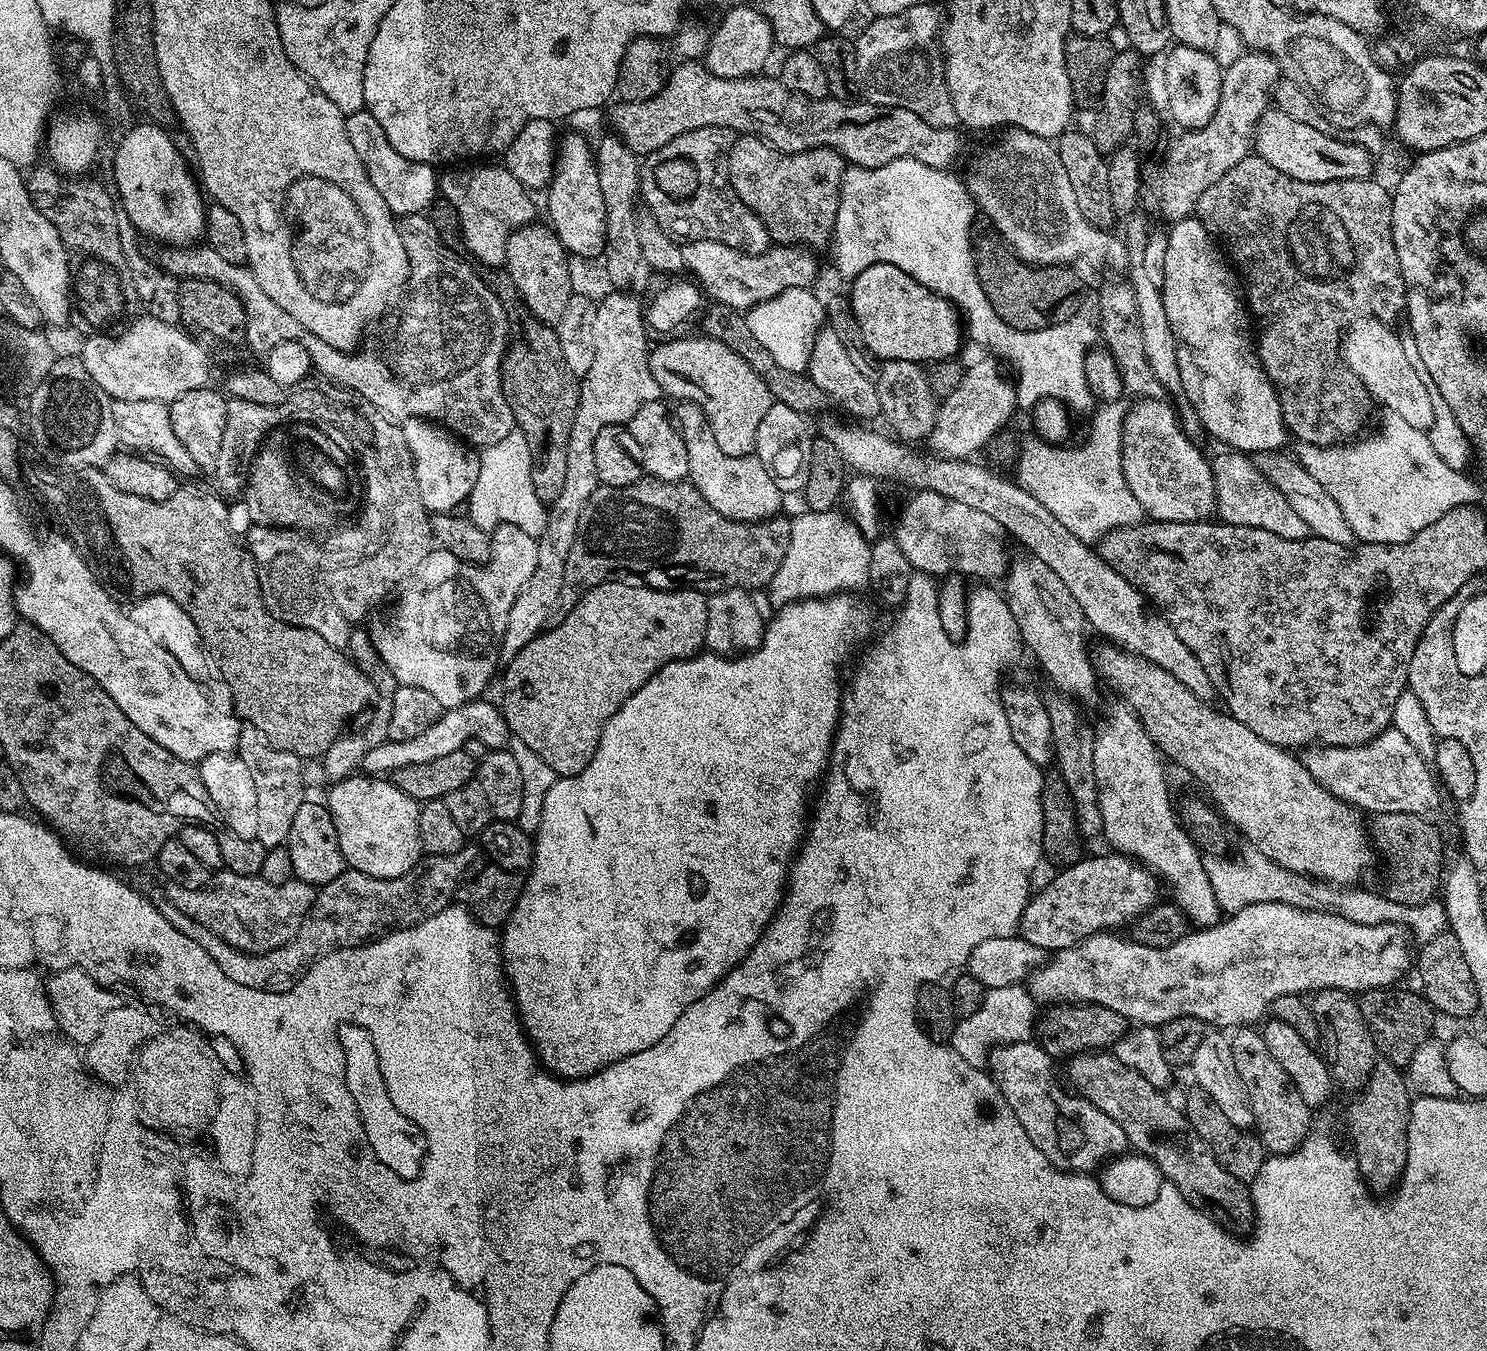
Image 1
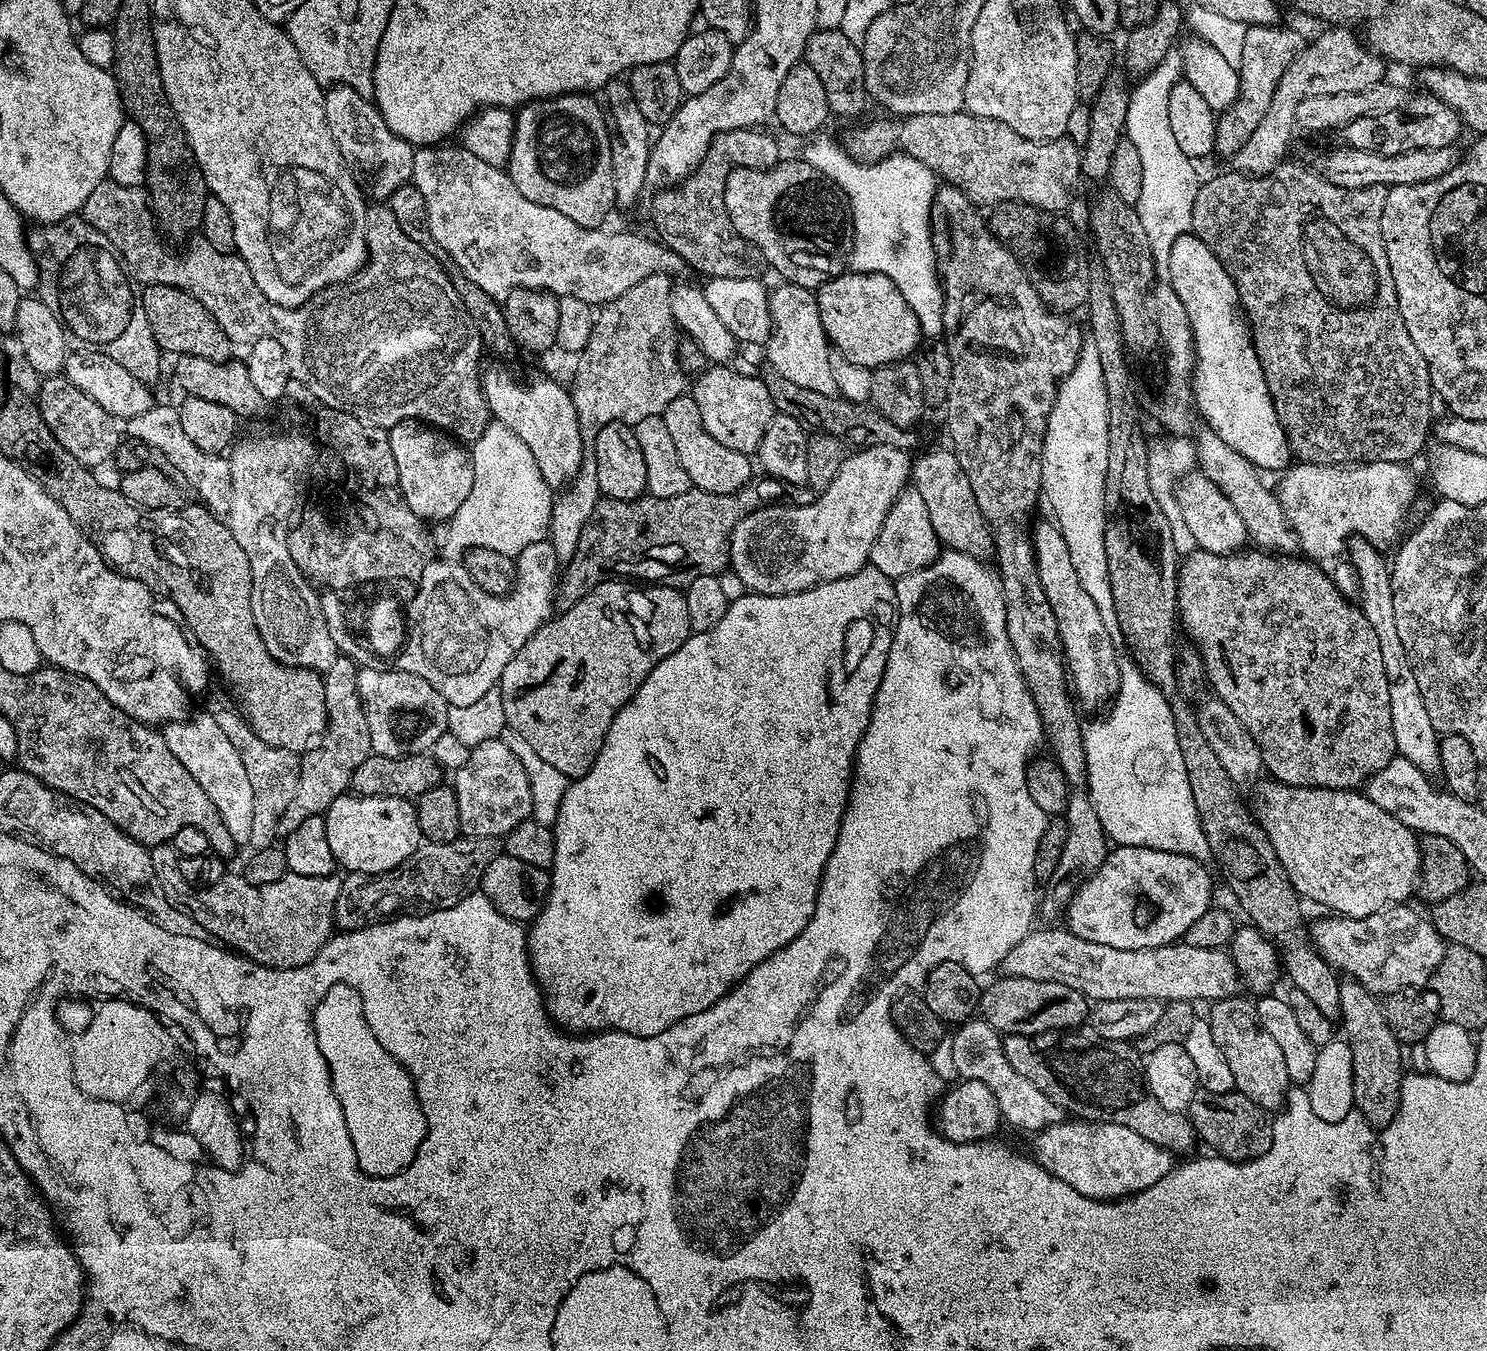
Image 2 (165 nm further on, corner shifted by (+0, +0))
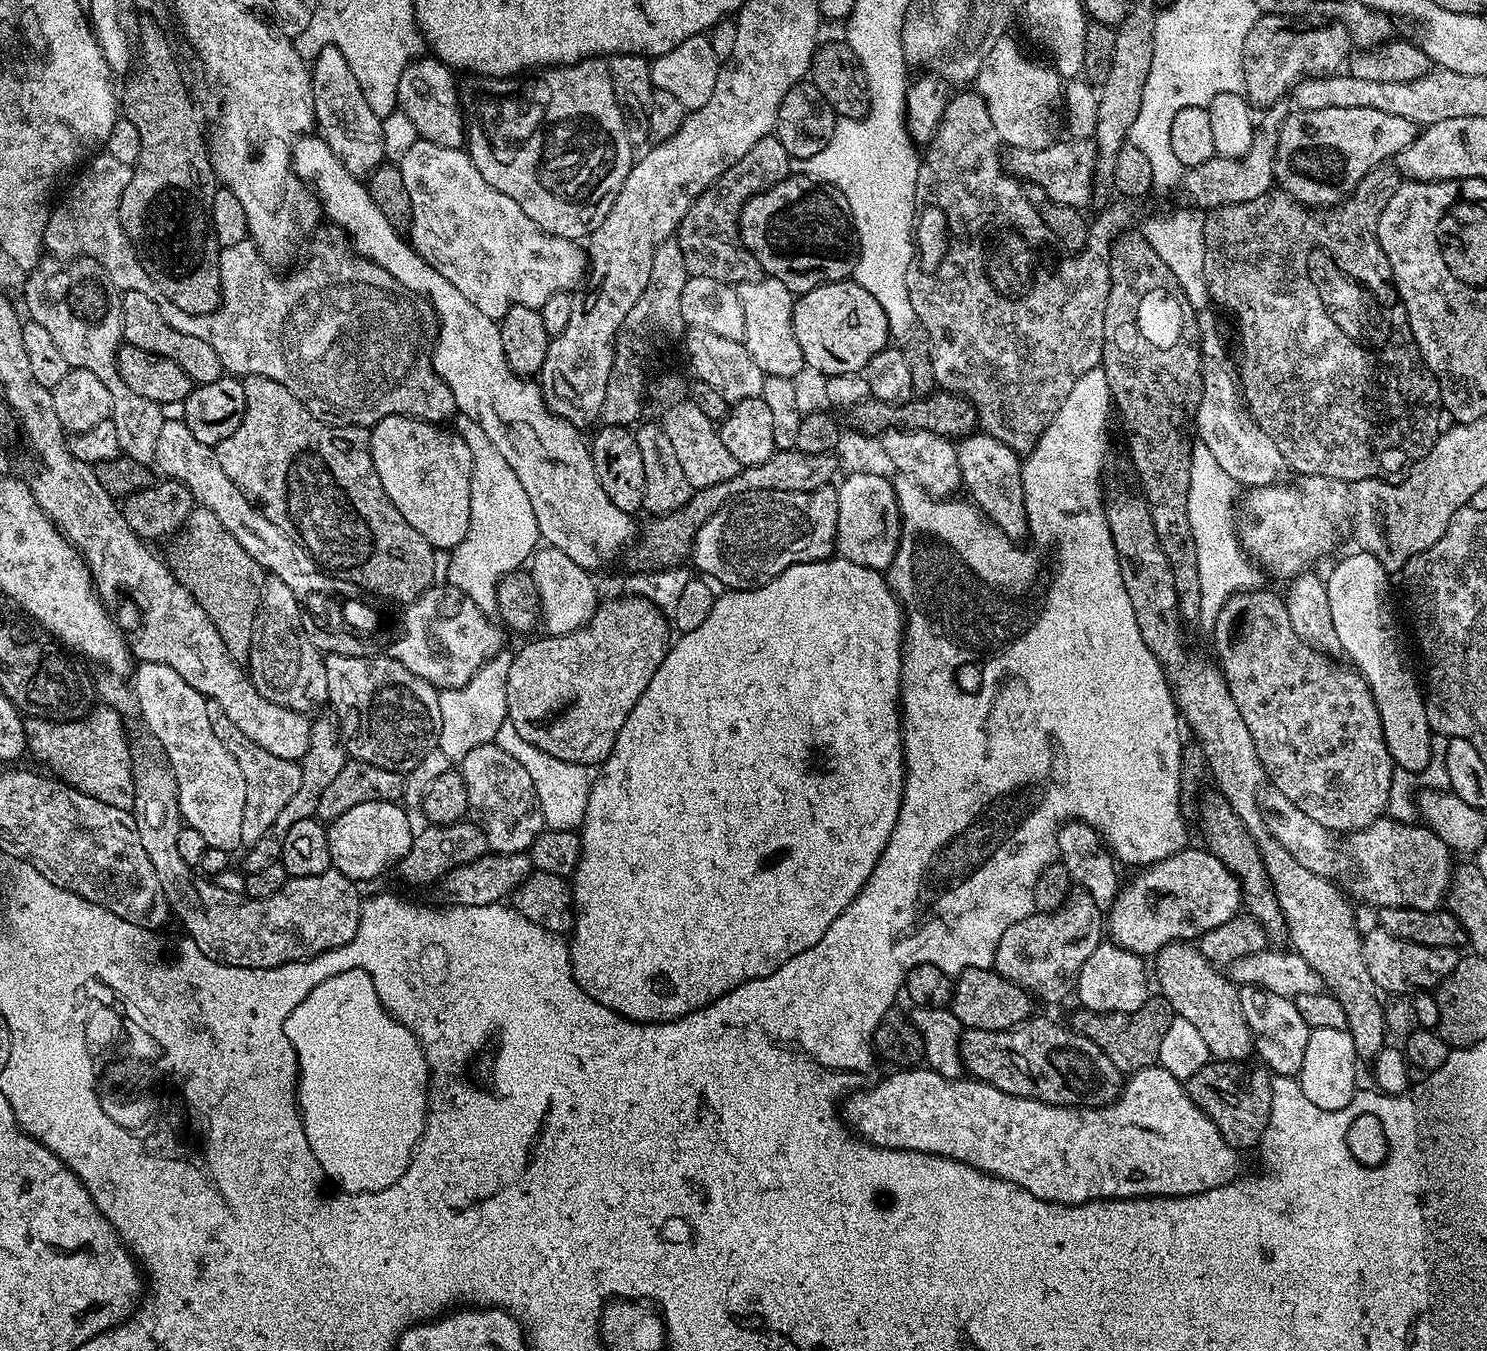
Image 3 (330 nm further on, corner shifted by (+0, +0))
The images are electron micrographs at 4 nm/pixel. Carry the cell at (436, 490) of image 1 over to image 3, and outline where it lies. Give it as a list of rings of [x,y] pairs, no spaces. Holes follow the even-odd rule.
[[[387,416],[377,422],[370,432],[370,447],[374,470],[382,482],[382,490],[394,502],[398,514],[432,544],[433,549],[458,546],[466,538],[470,524],[472,458],[470,446],[459,433],[448,426],[430,420],[415,420],[412,416]]]

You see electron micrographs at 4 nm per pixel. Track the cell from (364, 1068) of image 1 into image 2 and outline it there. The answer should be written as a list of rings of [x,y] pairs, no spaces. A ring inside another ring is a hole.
[[[345,984],[330,986],[322,1002],[318,1002],[312,1012],[312,1029],[318,1042],[318,1050],[322,1050],[322,1058],[326,1058],[328,1063],[336,1101],[344,1111],[346,1130],[350,1134],[350,1142],[354,1142],[360,1169],[368,1176],[393,1176],[408,1168],[416,1160],[420,1145],[424,1143],[424,1136],[428,1132],[424,1110],[420,1108],[416,1087],[408,1069],[403,1068],[390,1054],[386,1054],[378,1038],[374,1038],[364,1017],[358,990]]]

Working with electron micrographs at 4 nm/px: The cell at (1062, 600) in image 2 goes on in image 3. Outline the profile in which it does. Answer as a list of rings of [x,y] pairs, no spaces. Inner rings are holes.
[[[969,434],[956,444],[958,454],[958,470],[960,471],[960,483],[963,491],[970,497],[971,503],[990,521],[996,525],[996,529],[1006,534],[1011,540],[1020,542],[1028,536],[1028,519],[1026,518],[1026,506],[1024,505],[1024,487],[1020,478],[1021,457],[1010,446],[998,442],[998,438],[987,434]]]

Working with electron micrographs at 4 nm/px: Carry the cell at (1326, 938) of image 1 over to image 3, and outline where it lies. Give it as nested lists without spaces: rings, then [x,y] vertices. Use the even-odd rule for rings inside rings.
[[[1373,927],[1372,933],[1364,936],[1364,957],[1366,966],[1374,978],[1377,989],[1388,994],[1399,994],[1409,990],[1432,990],[1441,984],[1454,970],[1458,959],[1455,947],[1435,948],[1415,944],[1413,940],[1403,940],[1390,934],[1385,928]]]

